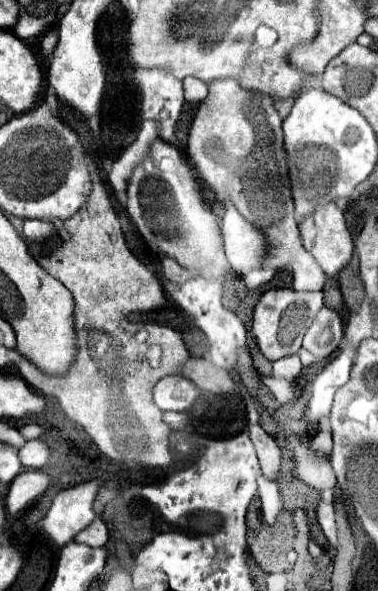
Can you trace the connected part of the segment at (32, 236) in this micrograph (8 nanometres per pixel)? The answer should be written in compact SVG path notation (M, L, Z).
M27 219L25 225L23 225L23 235L31 243L45 241L51 235L51 223L41 221L41 219Z

